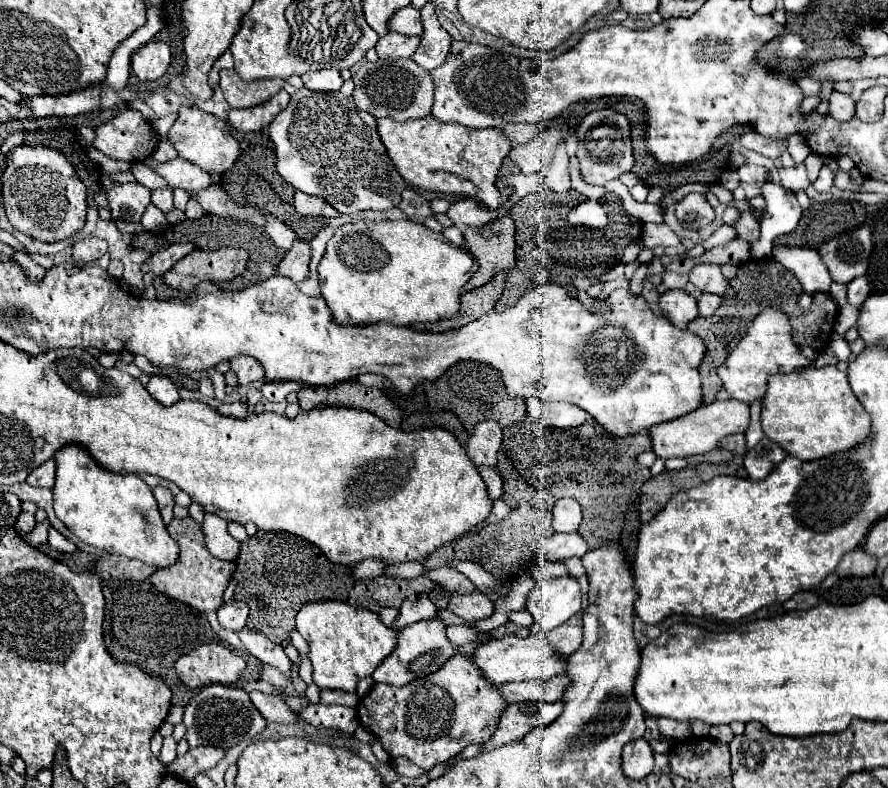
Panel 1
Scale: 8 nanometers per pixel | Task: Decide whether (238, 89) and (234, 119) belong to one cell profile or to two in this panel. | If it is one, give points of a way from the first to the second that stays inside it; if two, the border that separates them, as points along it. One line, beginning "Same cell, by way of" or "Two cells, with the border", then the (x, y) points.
Two cells, with the border (232, 108), (256, 107), (266, 103), (284, 89)

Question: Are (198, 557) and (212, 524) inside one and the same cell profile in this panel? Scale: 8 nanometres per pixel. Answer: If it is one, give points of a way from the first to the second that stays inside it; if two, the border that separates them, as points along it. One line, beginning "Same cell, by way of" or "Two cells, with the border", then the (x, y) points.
Two cells, with the border (201, 524), (202, 536), (205, 536), (206, 550), (217, 559), (236, 561)

